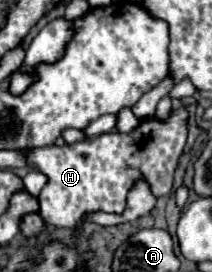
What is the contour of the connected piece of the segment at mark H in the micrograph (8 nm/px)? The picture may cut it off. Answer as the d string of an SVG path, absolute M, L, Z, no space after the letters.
M180 108L172 112L170 120L144 120L130 134L108 132L76 144L54 144L32 150L28 156L30 166L50 178L38 198L40 214L46 224L74 228L84 212L122 212L126 206L126 194L132 188L132 182L140 176L148 176L156 196L168 194L172 188L172 174L178 164L178 154L182 154L186 142L186 124L188 112Z

